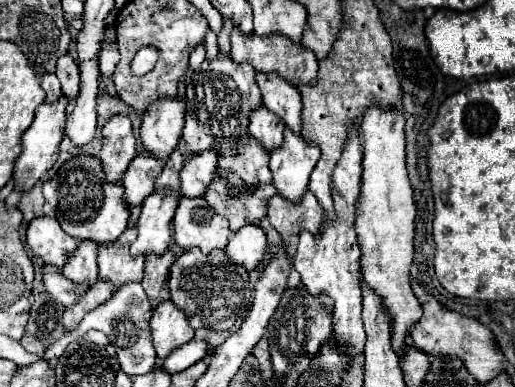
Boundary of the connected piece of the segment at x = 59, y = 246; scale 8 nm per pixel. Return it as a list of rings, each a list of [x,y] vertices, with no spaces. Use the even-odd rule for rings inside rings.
[[[39,216],[33,218],[27,226],[27,246],[45,264],[61,268],[67,260],[67,254],[75,250],[77,240],[65,234],[55,218]]]

